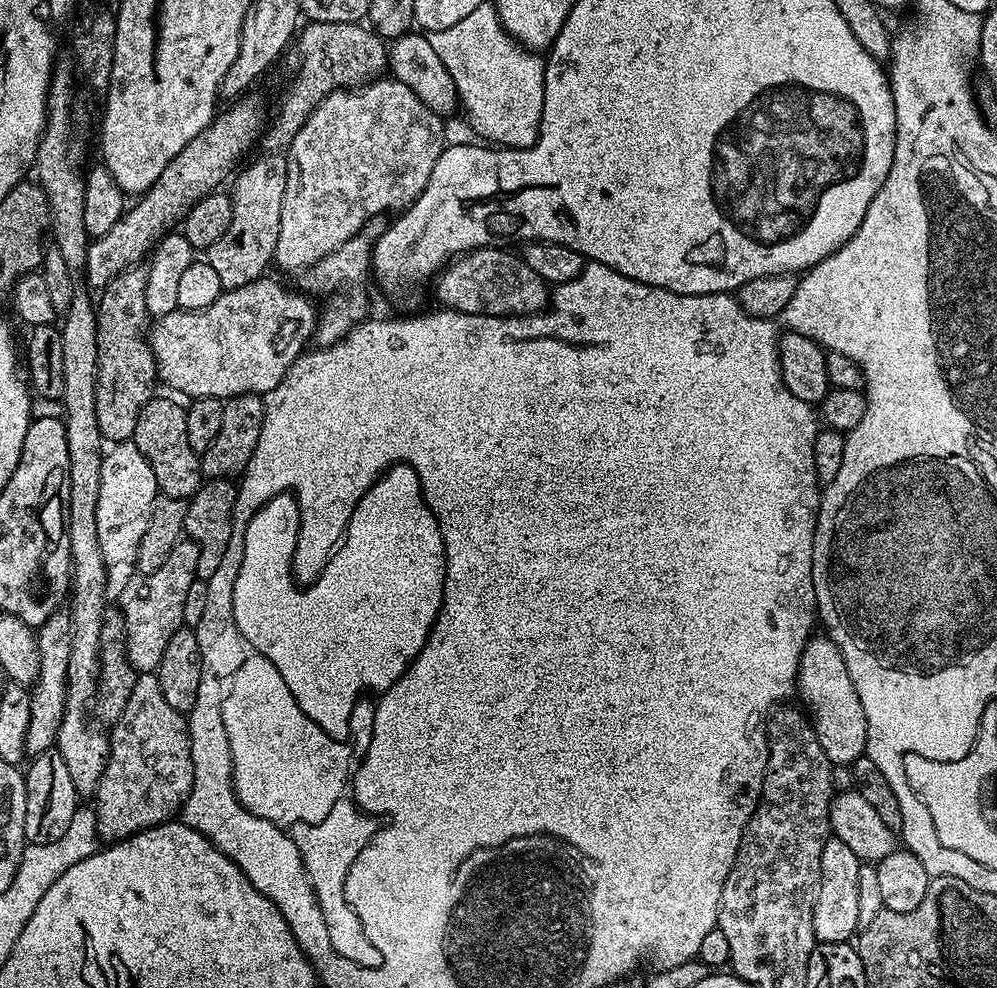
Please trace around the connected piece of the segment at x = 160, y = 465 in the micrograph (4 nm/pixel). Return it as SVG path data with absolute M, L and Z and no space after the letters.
M153 398L138 414L138 426L134 426L131 443L142 450L146 462L154 470L154 478L159 495L169 496L187 501L198 491L202 483L200 456L190 450L190 442L186 442L185 405L175 404L172 400Z

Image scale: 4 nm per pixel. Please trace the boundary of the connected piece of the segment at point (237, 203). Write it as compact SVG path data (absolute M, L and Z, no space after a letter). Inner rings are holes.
M264 154L261 160L250 165L249 168L241 167L235 177L236 185L230 188L232 205L234 206L234 218L230 218L230 230L214 242L206 250L206 259L210 266L222 278L222 286L225 290L246 286L246 282L254 282L265 275L264 267L273 263L276 247L278 246L278 230L282 222L282 198L286 194L286 178L288 177L288 161L280 154Z

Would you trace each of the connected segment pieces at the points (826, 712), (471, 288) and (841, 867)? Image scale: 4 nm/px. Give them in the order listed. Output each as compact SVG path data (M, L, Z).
M827 634L813 635L806 642L796 671L796 692L808 707L806 716L831 765L851 765L867 753L866 713L862 711L862 702L858 698L858 690L854 690L854 682L850 682L846 658L842 658L842 650L838 650Z
M493 246L491 248L475 248L457 256L435 277L436 296L441 300L445 309L454 312L465 312L470 315L487 316L531 316L539 314L549 307L550 285L538 278L530 266L516 253L507 252L507 247Z
M829 835L826 846L822 846L822 874L818 894L814 902L814 934L822 944L846 944L857 935L860 923L858 922L858 874L860 873L860 859L838 837Z

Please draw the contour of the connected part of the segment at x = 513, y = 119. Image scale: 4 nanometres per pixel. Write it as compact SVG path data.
M486 2L482 6L478 6L478 10L474 10L470 14L466 14L466 18L462 18L462 22L450 26L446 30L438 30L437 32L427 33L430 46L434 46L434 54L438 54L438 58L442 58L442 62L446 66L446 70L450 70L450 76L454 80L457 99L459 100L462 112L466 114L466 118L471 128L480 136L488 139L485 141L494 143L501 147L511 148L530 148L536 144L537 138L540 136L540 126L542 118L542 106L544 105L544 62L545 57L537 54L535 51L529 50L515 40L511 34L504 29L500 16L496 12L495 3Z

